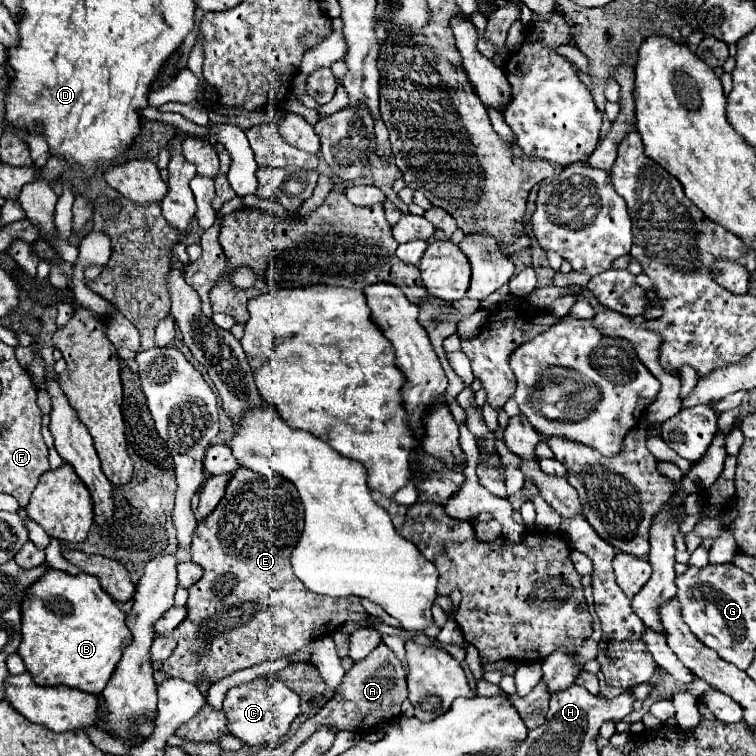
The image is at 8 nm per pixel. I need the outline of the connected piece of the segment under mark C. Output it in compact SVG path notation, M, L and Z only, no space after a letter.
M256 678L248 684L230 688L226 692L222 710L228 718L228 730L236 738L248 746L268 746L276 744L288 732L292 720L300 714L300 696L280 680Z

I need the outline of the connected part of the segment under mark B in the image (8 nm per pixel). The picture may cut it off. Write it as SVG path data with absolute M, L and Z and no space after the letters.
M46 568L46 572L26 590L26 598L20 606L20 616L22 642L18 646L18 654L38 686L70 686L88 694L100 694L108 684L116 664L120 662L122 646L132 640L130 630L124 622L126 614L112 598L108 598L108 594L104 594L100 582L96 582L96 578L90 574L72 576Z

